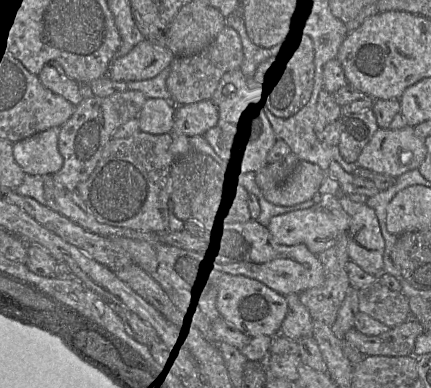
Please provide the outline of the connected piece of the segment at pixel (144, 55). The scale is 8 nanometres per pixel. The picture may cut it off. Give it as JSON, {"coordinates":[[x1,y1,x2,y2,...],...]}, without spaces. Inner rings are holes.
{"coordinates":[[144,39,127,54,114,57,107,77,114,81,150,79,170,66,174,57,167,46,159,46]]}

